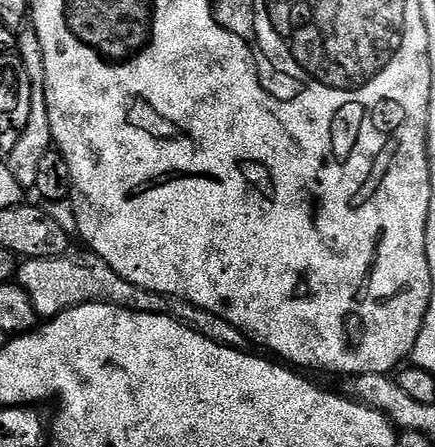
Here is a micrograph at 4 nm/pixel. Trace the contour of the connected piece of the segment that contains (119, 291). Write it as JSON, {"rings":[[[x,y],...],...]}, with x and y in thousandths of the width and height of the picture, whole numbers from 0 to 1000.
{"rings":[[[191,564],[106,579],[55,579],[44,586],[41,633],[60,651],[60,660],[69,660],[69,678],[85,711],[117,714],[182,682],[267,682],[274,691],[297,691],[310,700],[368,700],[377,709],[414,718],[448,745],[460,745],[503,772],[524,772],[531,781],[563,779],[561,745],[520,723],[520,714],[414,664],[386,664],[377,655],[336,651],[280,624],[280,615],[271,615],[271,606],[262,606],[253,588],[237,584],[223,566]]]}

